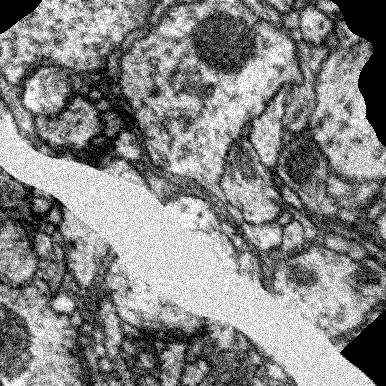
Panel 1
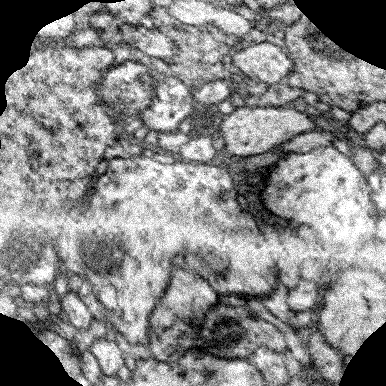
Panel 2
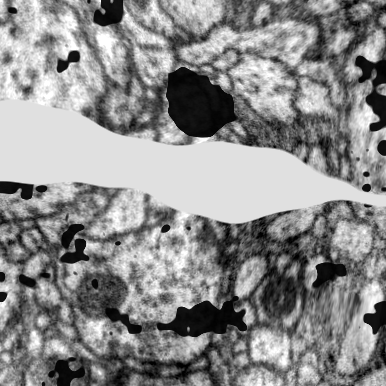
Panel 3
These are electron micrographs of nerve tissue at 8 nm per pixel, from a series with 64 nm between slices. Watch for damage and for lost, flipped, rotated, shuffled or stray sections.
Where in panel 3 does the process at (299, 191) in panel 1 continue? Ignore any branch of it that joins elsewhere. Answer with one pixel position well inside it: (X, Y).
(123, 104)

